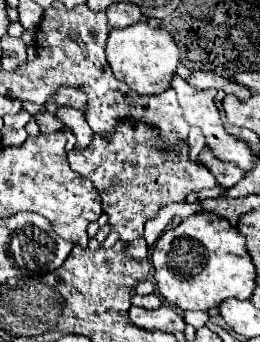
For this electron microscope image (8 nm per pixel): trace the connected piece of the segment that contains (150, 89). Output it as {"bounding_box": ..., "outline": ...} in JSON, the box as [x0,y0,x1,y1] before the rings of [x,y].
{"bounding_box":[106,21,180,95],"outline":[[[146,21],[134,23],[126,29],[112,29],[106,43],[106,57],[114,77],[140,95],[164,93],[170,87],[176,65],[180,63],[180,51],[168,31],[152,29]]]}

